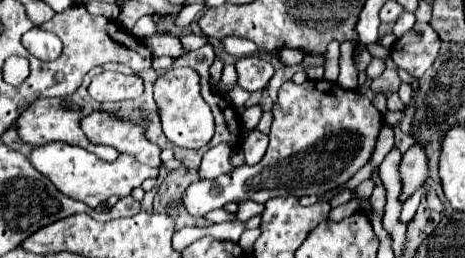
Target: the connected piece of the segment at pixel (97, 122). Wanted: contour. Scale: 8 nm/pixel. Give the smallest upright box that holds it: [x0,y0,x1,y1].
[81,111,161,167]

